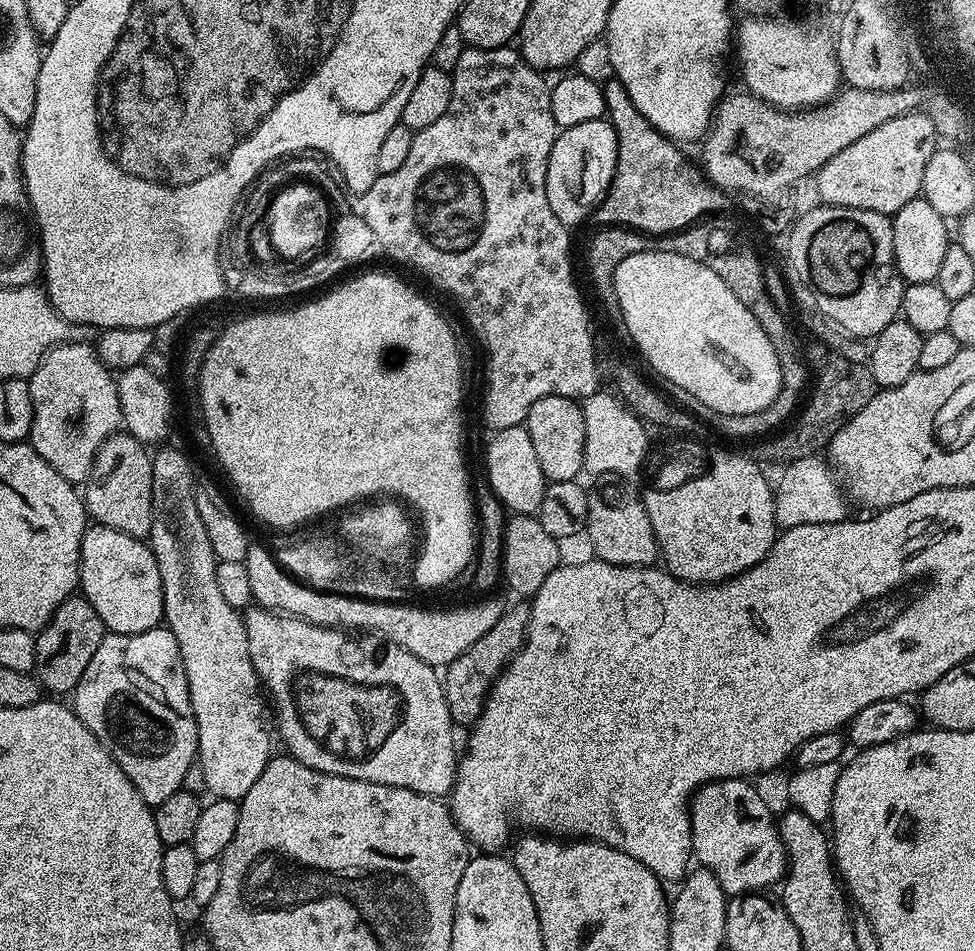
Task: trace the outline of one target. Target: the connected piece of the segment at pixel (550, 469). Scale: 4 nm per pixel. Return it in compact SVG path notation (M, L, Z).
M547 396L530 406L526 427L545 481L576 480L584 468L586 426L583 407L567 396Z

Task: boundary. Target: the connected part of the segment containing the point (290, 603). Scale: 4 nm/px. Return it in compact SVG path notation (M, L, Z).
M256 542L249 543L248 553L244 559L246 574L250 574L250 590L252 599L259 607L268 608L272 612L278 612L285 616L297 616L300 620L305 620L311 624L317 624L323 628L338 628L341 630L356 630L352 628L365 628L363 631L368 634L383 634L391 643L400 644L410 654L422 658L422 662L432 665L433 668L443 669L458 654L466 654L482 634L487 634L494 622L502 618L506 611L506 604L503 604L496 596L488 596L485 600L476 600L473 604L464 604L461 608L415 608L409 602L385 602L382 600L360 599L356 596L343 596L340 600L329 597L325 594L320 596L314 594L310 587L301 583L296 577L291 576L281 568L277 557L271 552L268 553L262 545Z

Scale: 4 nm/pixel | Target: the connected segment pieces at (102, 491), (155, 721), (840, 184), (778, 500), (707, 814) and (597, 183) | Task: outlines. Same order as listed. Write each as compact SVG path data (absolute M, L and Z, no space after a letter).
M124 430L102 442L94 458L92 475L82 488L84 506L97 525L137 538L147 537L152 521L152 457L153 453L141 440Z
M157 626L138 634L114 632L105 635L98 650L94 650L94 658L90 658L90 666L86 666L86 674L82 674L78 682L74 699L76 715L92 731L94 738L102 742L114 762L122 766L126 778L134 782L147 804L155 806L166 802L170 794L183 789L186 770L198 756L198 734L178 638L174 638L168 627Z
M913 110L878 126L878 130L870 130L866 138L858 138L858 142L850 142L846 150L834 154L830 162L820 167L815 173L816 188L825 205L834 208L861 208L874 210L885 214L894 214L906 206L906 202L917 199L921 195L923 186L923 170L931 158L932 152L938 148L937 126L928 114L920 110Z
M808 454L803 458L793 459L792 465L781 474L780 485L778 483L775 485L776 523L781 529L803 524L834 524L837 520L845 519L845 493L833 469L823 459L820 461L818 457L819 455L816 454Z
M744 778L739 780L717 780L715 784L704 784L696 791L696 795L693 796L690 805L690 811L692 813L692 855L698 861L699 867L708 868L716 875L718 882L722 886L722 890L729 897L756 894L761 890L768 890L764 888L770 887L771 884L779 885L784 879L784 873L788 870L788 855L786 854L784 843L780 837L777 817L775 815L772 817L771 806L764 801L763 794L752 784L755 783L749 782Z
M607 118L557 131L546 170L546 198L550 198L550 210L562 223L575 226L595 213L612 184L617 158L618 142Z

